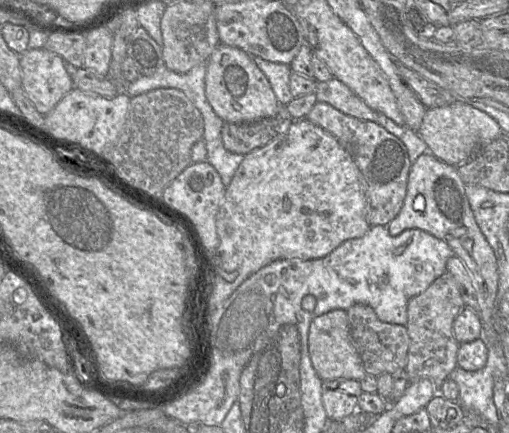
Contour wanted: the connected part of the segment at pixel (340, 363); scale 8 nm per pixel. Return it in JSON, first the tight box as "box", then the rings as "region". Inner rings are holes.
{"box":[308,309,367,381],"region":[[[335,309],[312,320],[308,334],[308,350],[312,365],[323,381],[360,381],[367,375],[351,338],[346,310]]]}

